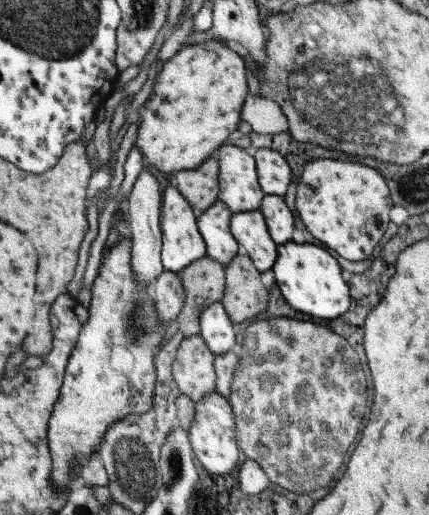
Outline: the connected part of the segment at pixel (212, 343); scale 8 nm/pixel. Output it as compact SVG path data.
M223 303L210 304L199 316L200 335L205 344L216 355L238 349L237 334L233 321L227 315Z

